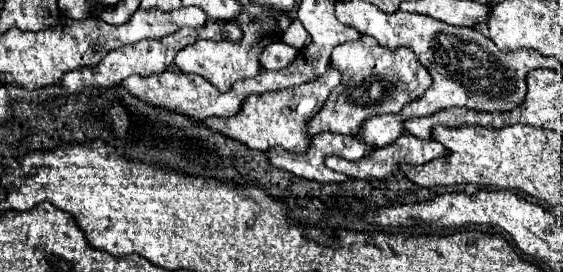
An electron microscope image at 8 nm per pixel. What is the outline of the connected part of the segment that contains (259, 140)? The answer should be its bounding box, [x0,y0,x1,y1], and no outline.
[206,68,342,152]

